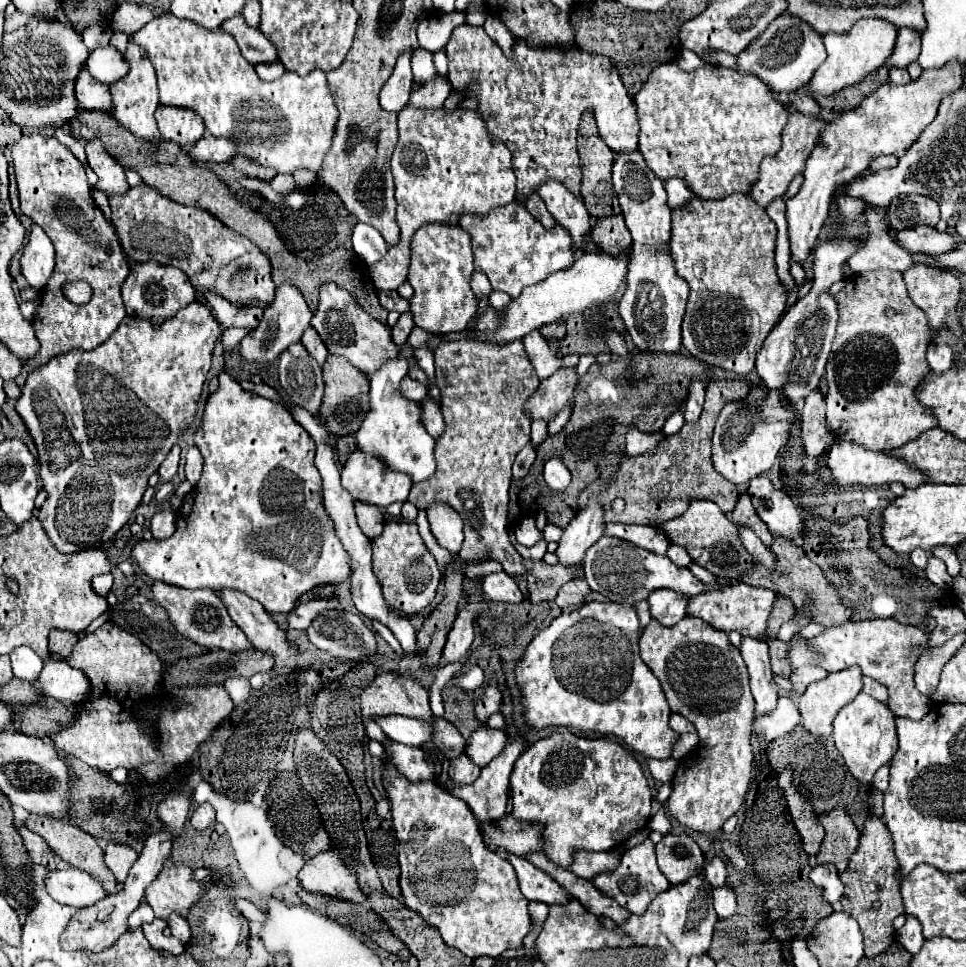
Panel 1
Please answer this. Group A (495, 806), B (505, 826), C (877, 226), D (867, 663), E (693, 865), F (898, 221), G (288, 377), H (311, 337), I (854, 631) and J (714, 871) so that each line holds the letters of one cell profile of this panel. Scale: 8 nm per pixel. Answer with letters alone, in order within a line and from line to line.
A
B
C
D I
E
F
G
H
J

